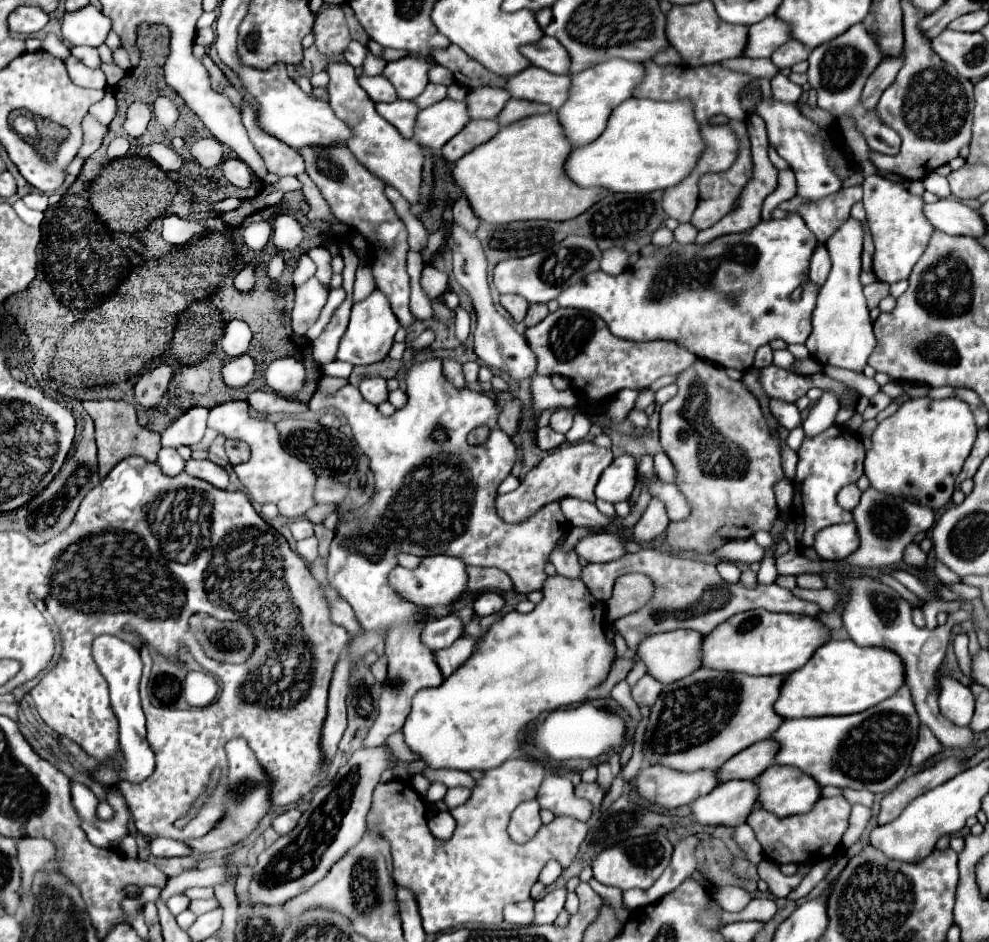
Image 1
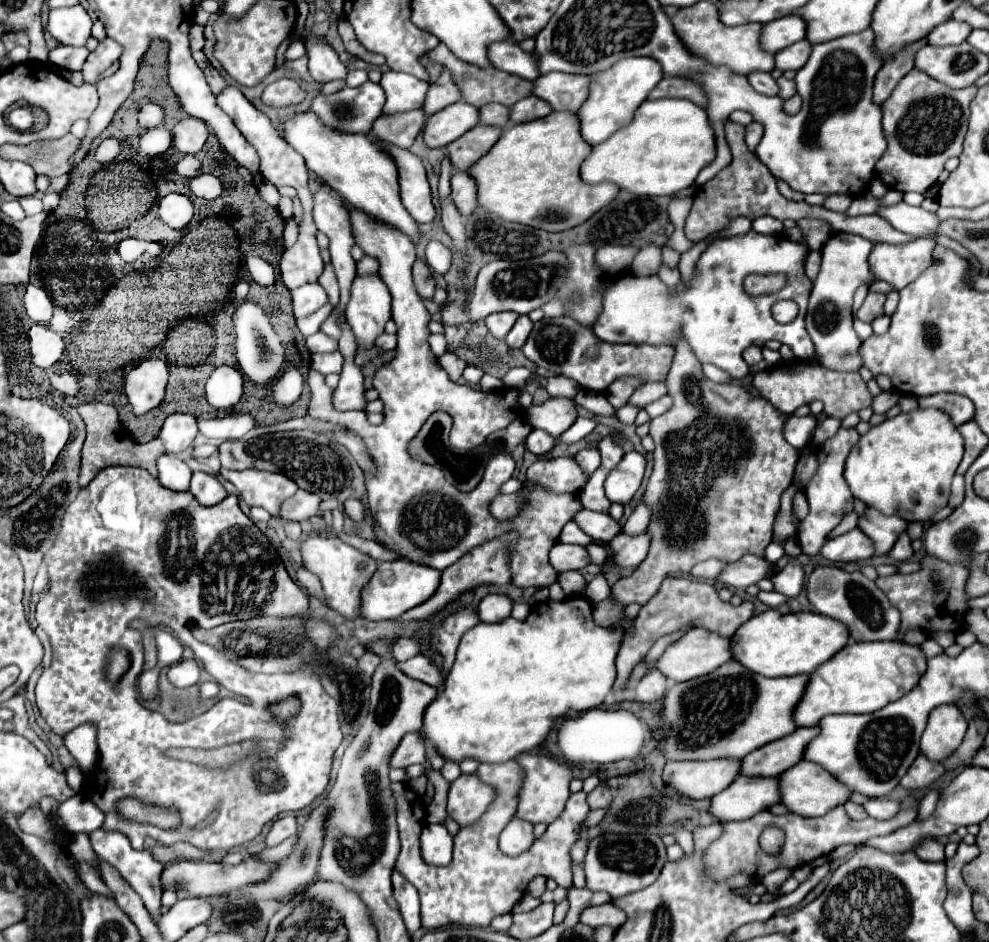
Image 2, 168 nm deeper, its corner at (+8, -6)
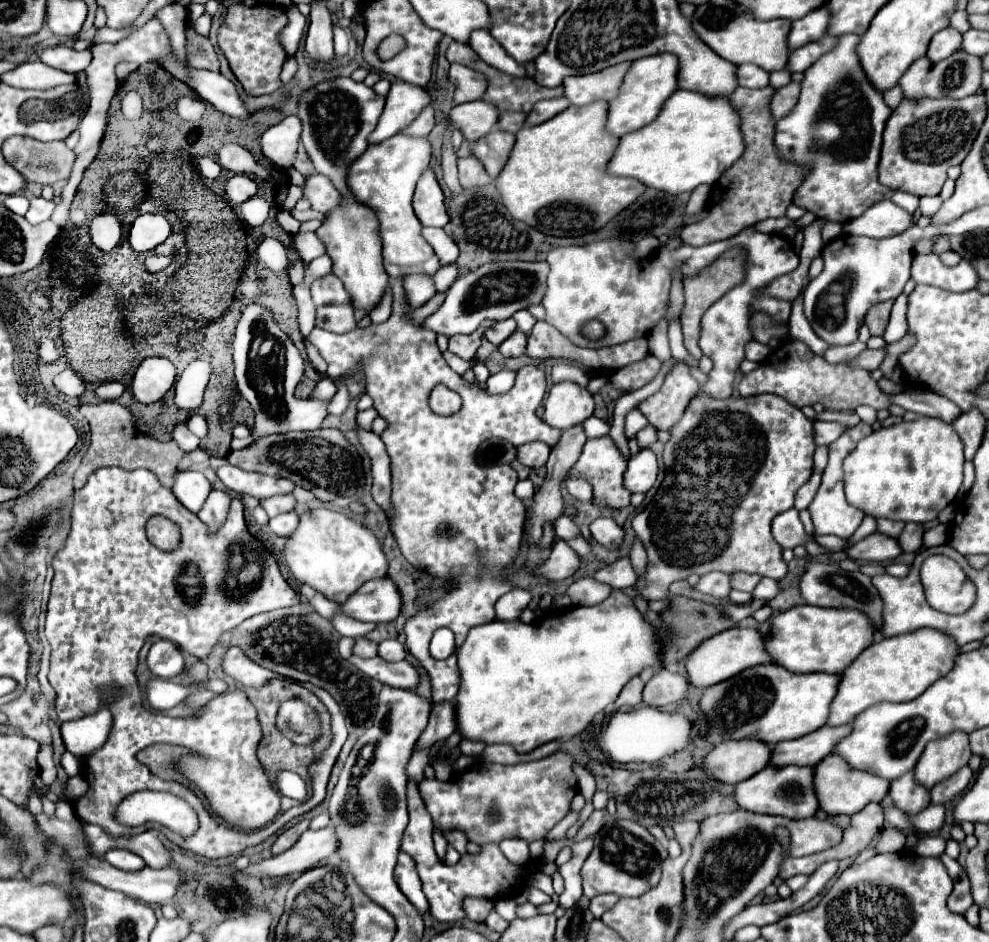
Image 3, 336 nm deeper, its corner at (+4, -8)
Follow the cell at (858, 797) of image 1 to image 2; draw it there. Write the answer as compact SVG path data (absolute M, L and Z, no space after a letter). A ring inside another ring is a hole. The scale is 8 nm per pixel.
M868 799L864 805L866 813L874 819L888 819L896 815L898 811L898 801L888 801L888 799Z

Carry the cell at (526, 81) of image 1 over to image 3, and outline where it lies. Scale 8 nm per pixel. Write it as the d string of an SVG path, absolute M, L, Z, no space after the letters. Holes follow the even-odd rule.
M620 63L616 67L608 67L604 71L598 71L596 75L582 75L582 77L566 77L564 89L566 97L572 105L584 107L588 103L594 103L598 99L612 101L616 97L616 91L620 91L620 83L630 69L632 63Z

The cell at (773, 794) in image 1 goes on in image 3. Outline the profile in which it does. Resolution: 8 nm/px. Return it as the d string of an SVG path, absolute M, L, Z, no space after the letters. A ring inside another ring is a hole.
M836 753L828 755L826 759L822 759L816 765L814 781L816 781L814 789L816 789L818 801L820 801L820 809L826 813L832 813L832 815L842 815L842 813L854 815L854 811L864 809L872 801L882 803L882 799L888 795L888 787L890 787L888 779L880 779L878 775L872 775L866 771L856 771L856 769L848 767L848 763Z

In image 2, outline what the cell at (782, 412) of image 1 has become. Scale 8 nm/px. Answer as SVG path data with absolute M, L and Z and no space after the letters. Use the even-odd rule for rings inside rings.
M790 415L784 423L784 439L796 449L804 449L808 445L808 439L810 439L814 427L816 427L816 417Z

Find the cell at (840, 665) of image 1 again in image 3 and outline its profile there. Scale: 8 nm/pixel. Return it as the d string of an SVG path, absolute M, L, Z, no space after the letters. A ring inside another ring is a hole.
M922 627L920 631L908 635L876 641L864 649L864 653L860 653L860 657L842 673L838 695L832 701L828 725L846 725L844 721L854 721L856 715L880 701L904 703L916 699L936 679L948 675L958 655L960 647L956 641L952 641L950 635L944 635L944 631L930 627Z

